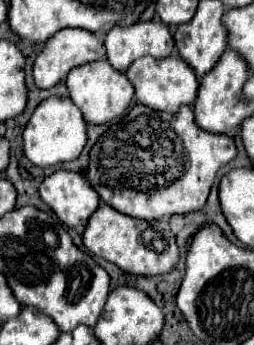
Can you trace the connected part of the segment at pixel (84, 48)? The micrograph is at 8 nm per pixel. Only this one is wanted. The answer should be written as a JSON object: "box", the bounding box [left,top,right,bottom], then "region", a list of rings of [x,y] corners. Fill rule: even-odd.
{"box":[32,28,106,88],"region":[[[64,28],[60,32],[56,32],[46,44],[44,48],[38,52],[34,66],[32,66],[32,76],[34,76],[34,84],[38,88],[52,88],[54,84],[58,84],[62,78],[68,76],[68,72],[76,66],[100,60],[106,56],[104,44],[88,30],[82,28]]]}

